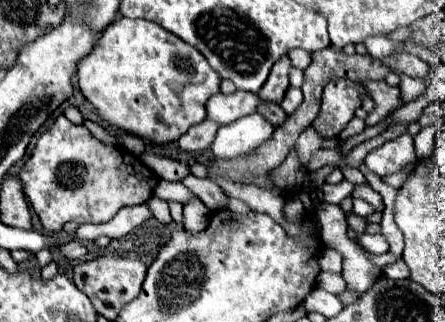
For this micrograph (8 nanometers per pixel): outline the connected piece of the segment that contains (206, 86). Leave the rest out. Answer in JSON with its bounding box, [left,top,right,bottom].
[77,18,221,144]

